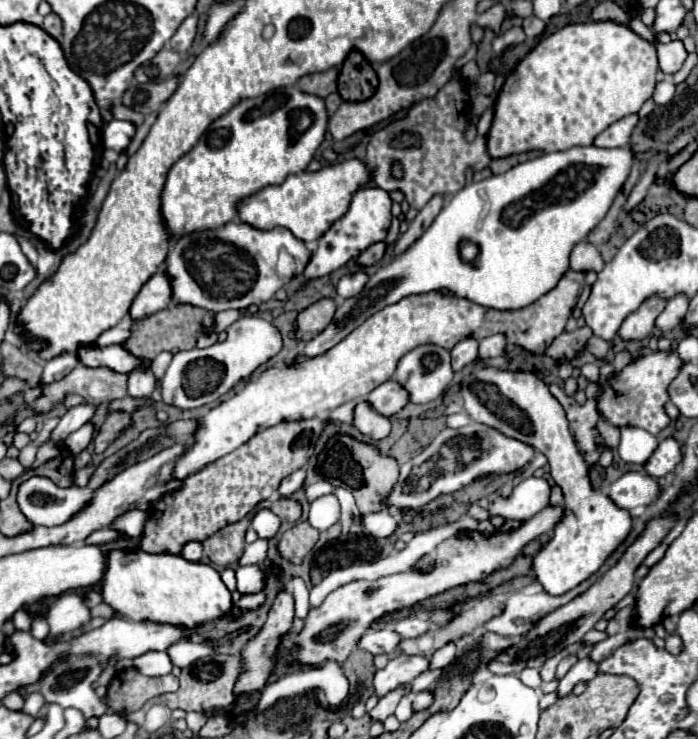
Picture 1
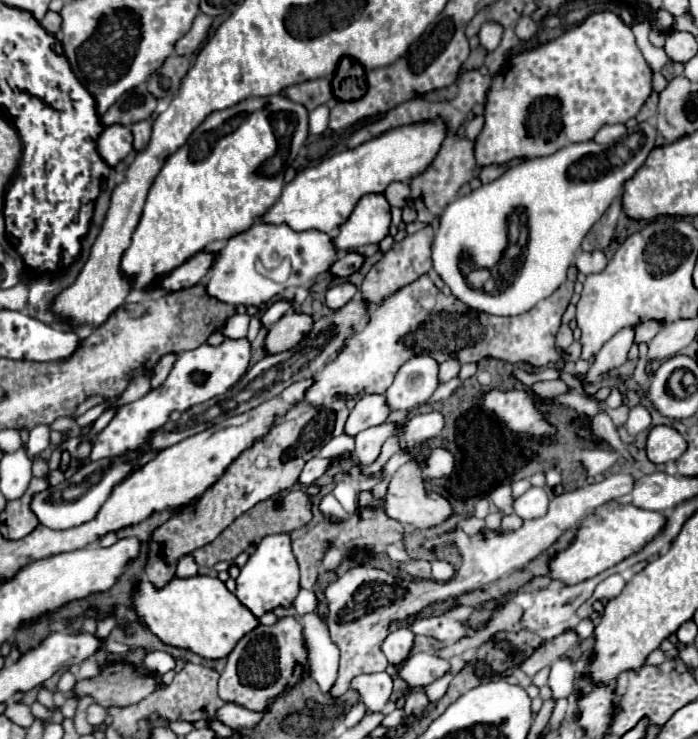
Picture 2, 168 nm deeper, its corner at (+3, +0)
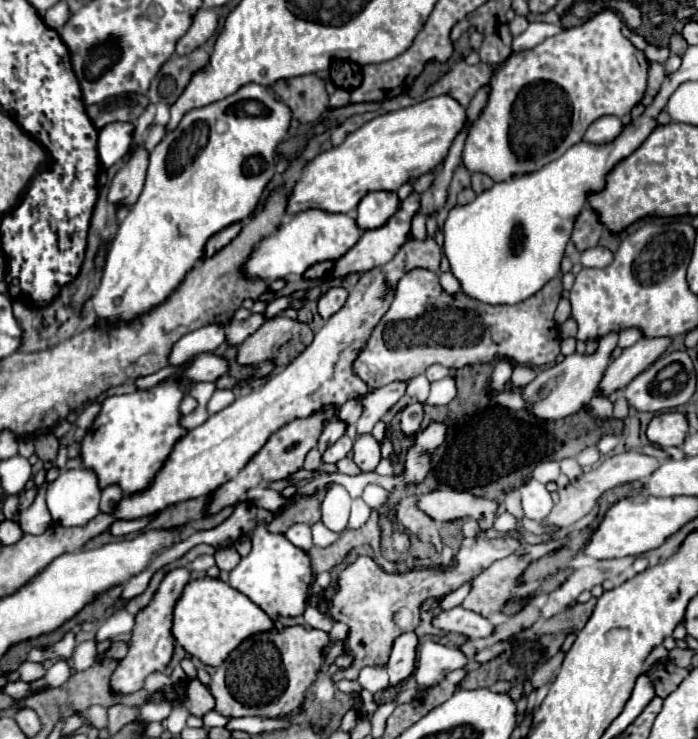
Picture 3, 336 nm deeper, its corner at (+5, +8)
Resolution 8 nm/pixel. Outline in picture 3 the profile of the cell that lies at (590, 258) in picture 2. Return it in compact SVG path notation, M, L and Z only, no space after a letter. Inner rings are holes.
M593 247L581 253L583 267L607 267L613 261L613 253L605 247Z

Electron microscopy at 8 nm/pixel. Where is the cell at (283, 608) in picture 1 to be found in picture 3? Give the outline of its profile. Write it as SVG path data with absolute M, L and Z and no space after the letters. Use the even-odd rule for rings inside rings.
M303 625L285 627L283 633L269 631L249 637L225 659L225 663L215 671L209 683L209 691L215 697L215 711L221 713L223 717L277 717L295 711L297 707L301 707L305 699L305 691L315 681L323 665L323 653L327 645L329 645L329 635L325 631L317 631Z

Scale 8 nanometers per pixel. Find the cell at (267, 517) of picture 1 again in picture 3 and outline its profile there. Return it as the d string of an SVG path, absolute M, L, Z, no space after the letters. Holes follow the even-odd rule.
M257 525L251 531L253 549L241 563L229 573L229 585L243 595L247 595L255 605L259 605L269 617L299 617L303 615L309 599L309 589L313 585L313 569L309 555L287 541L281 533L269 533L265 525Z

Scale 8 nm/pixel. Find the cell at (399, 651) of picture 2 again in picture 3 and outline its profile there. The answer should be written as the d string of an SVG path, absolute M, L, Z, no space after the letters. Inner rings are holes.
M405 633L395 639L393 651L391 651L391 657L387 663L391 687L409 679L411 673L415 671L415 649L417 649L417 635L415 633Z

